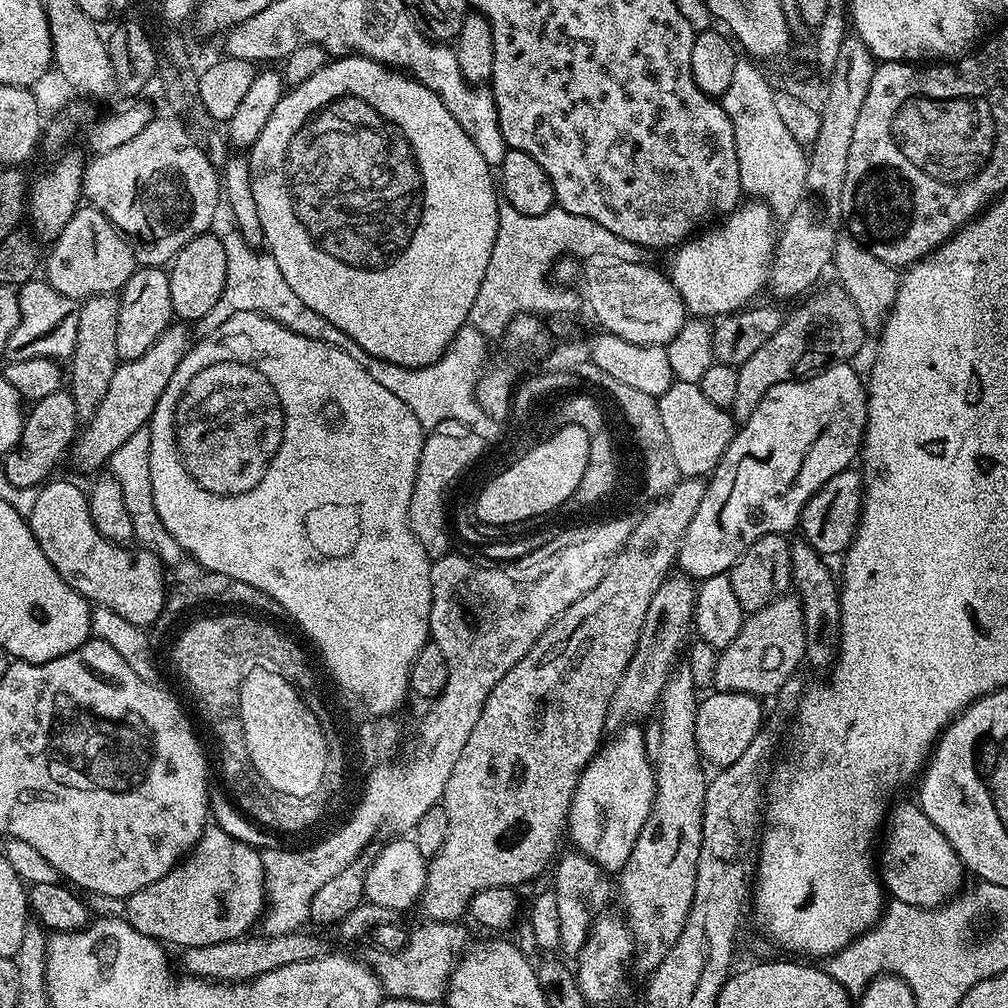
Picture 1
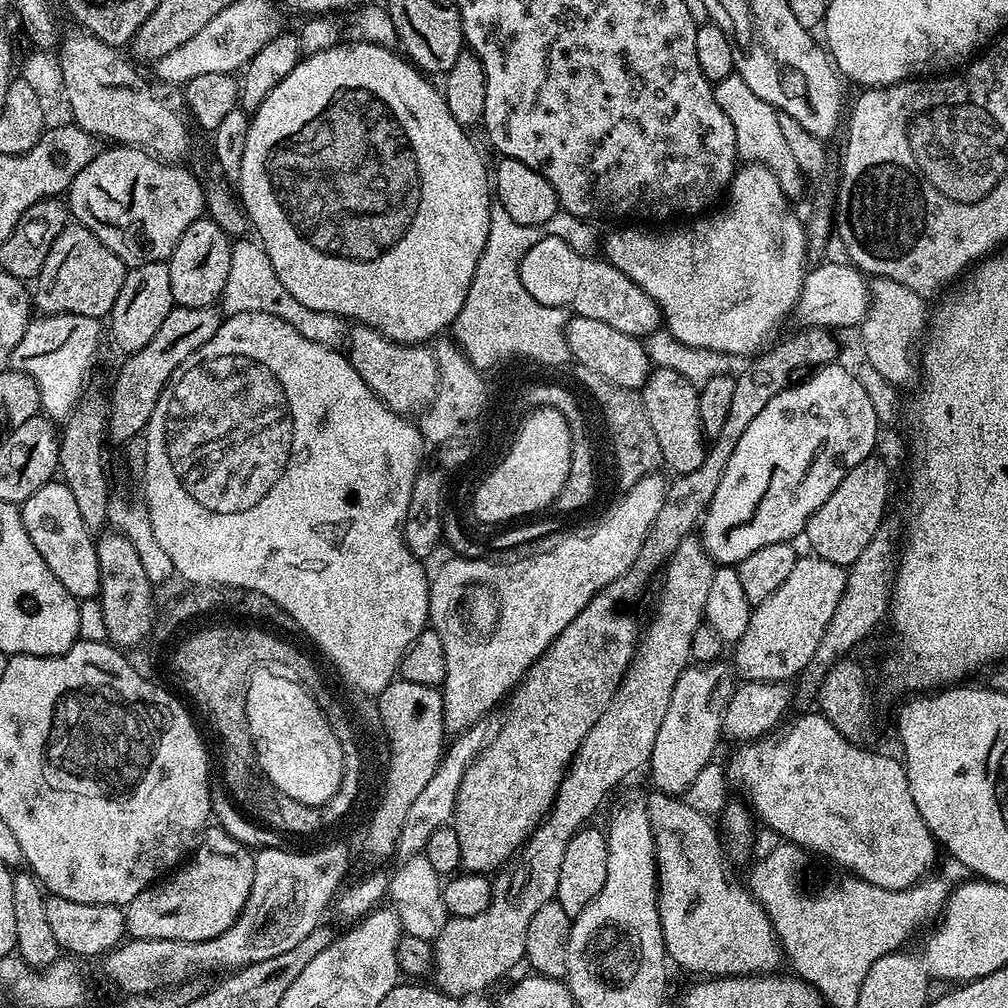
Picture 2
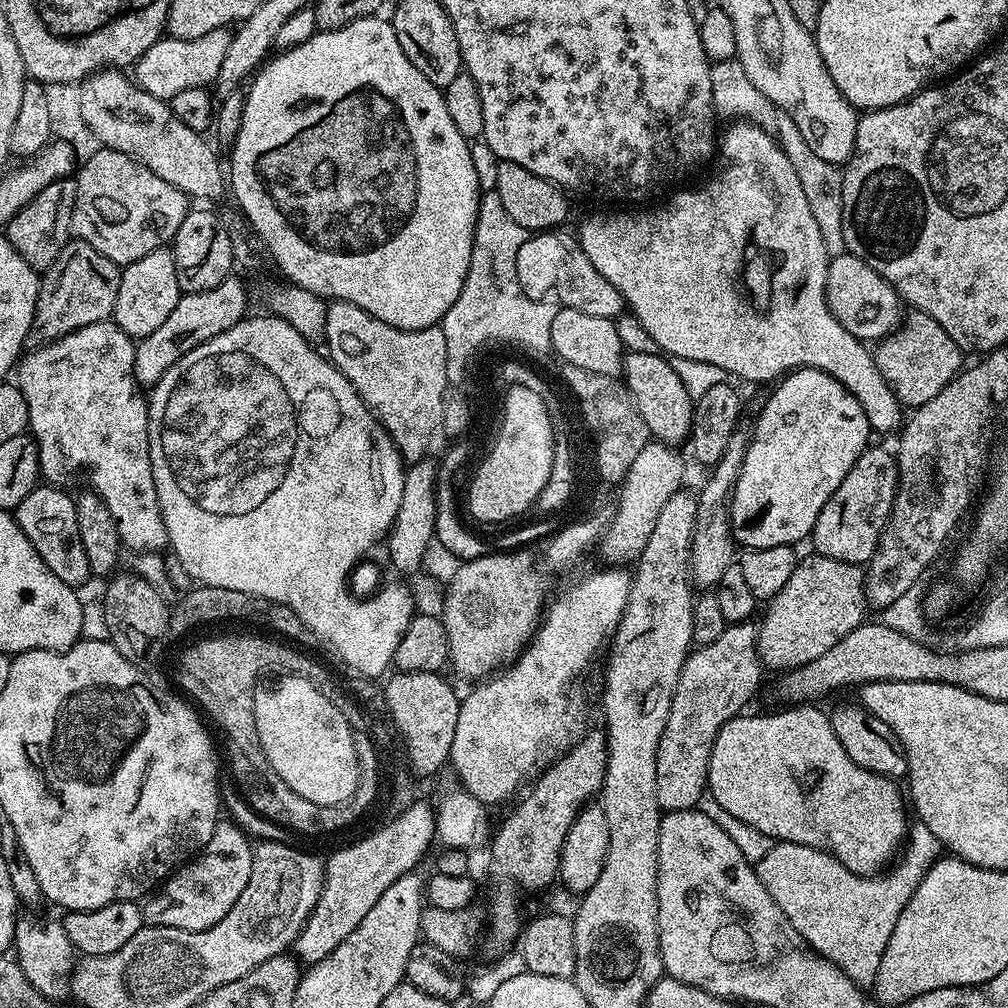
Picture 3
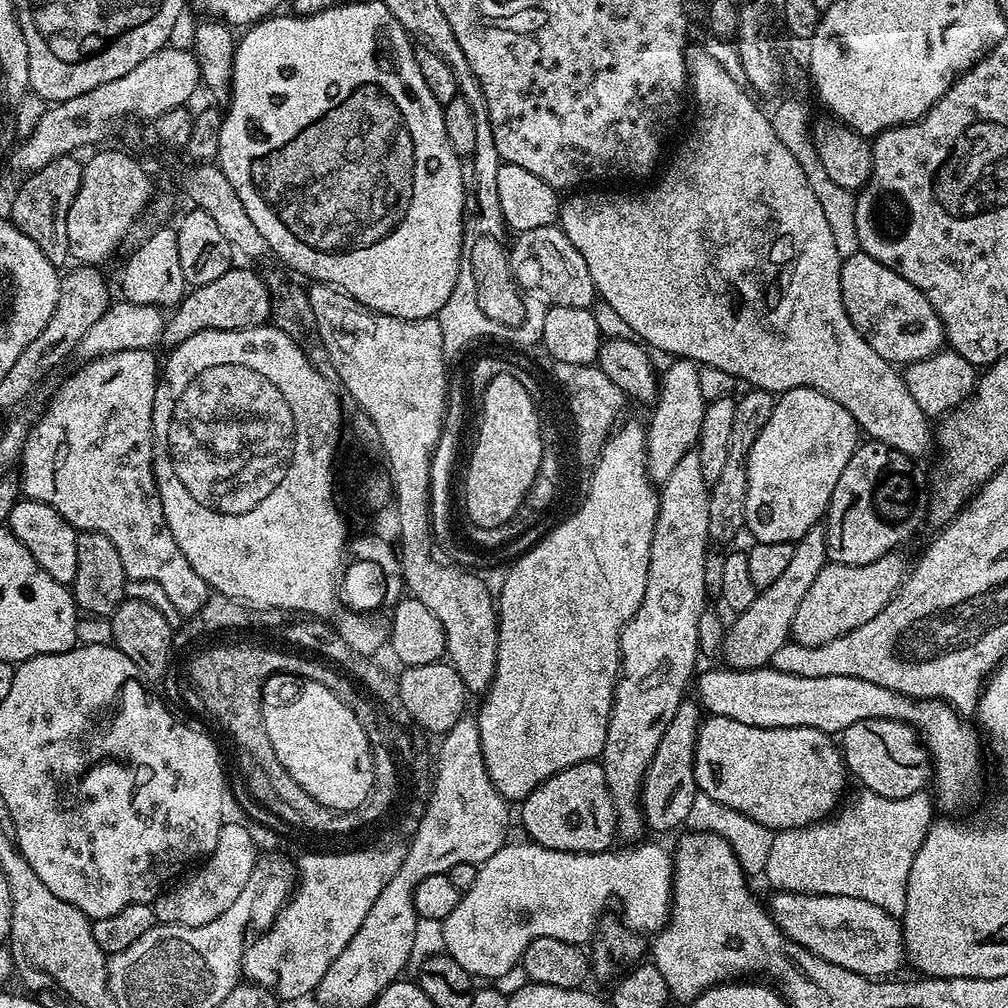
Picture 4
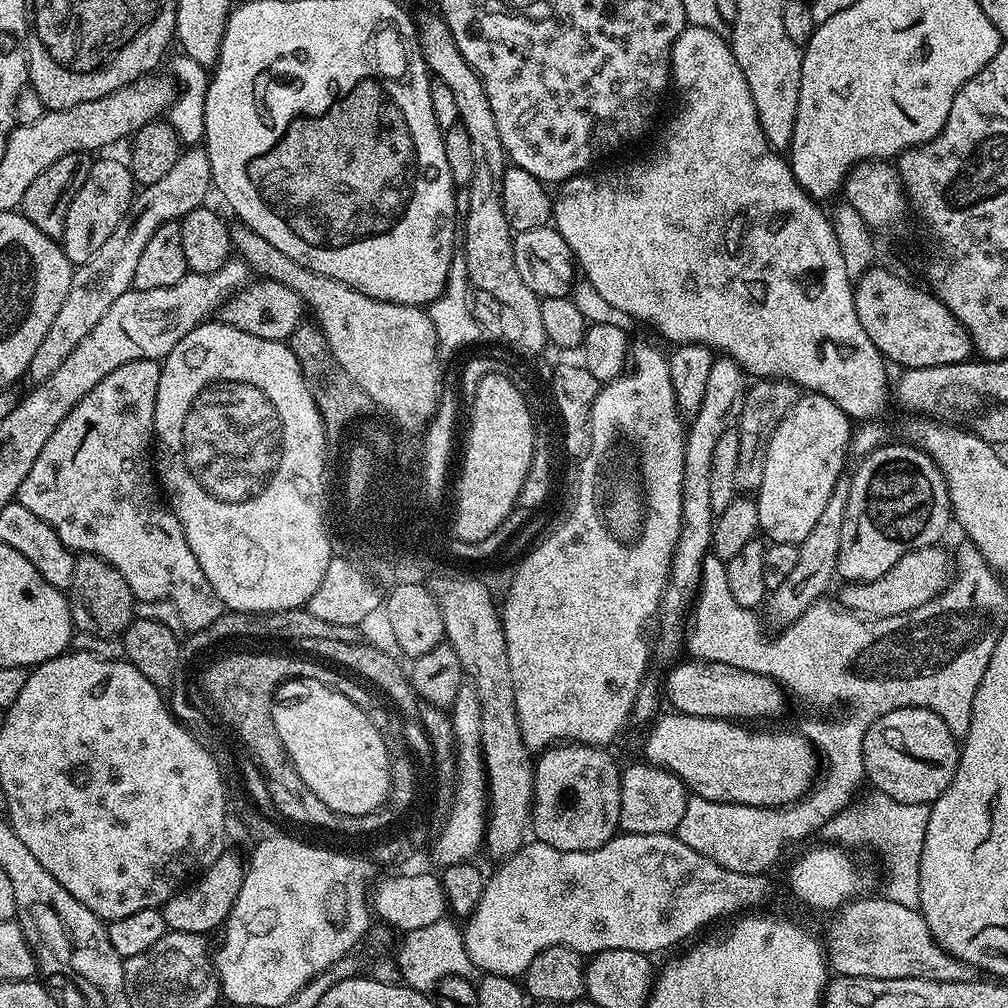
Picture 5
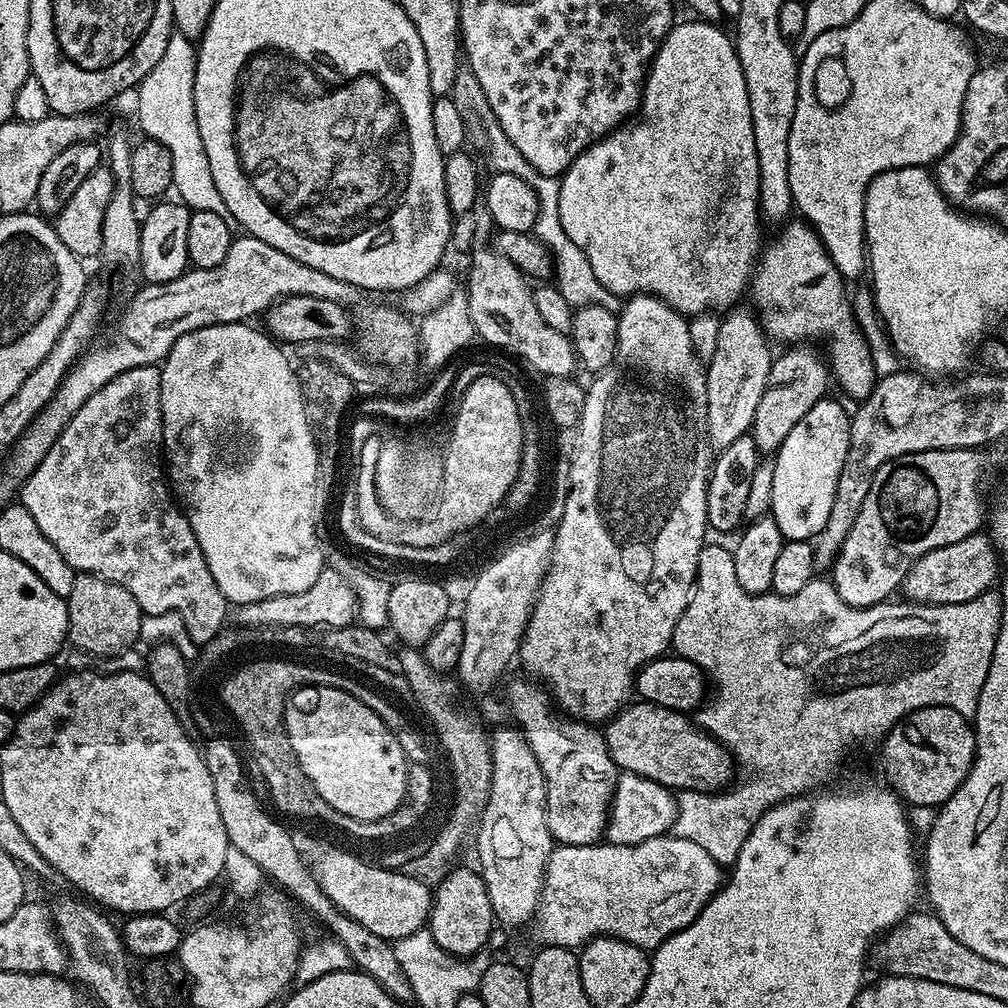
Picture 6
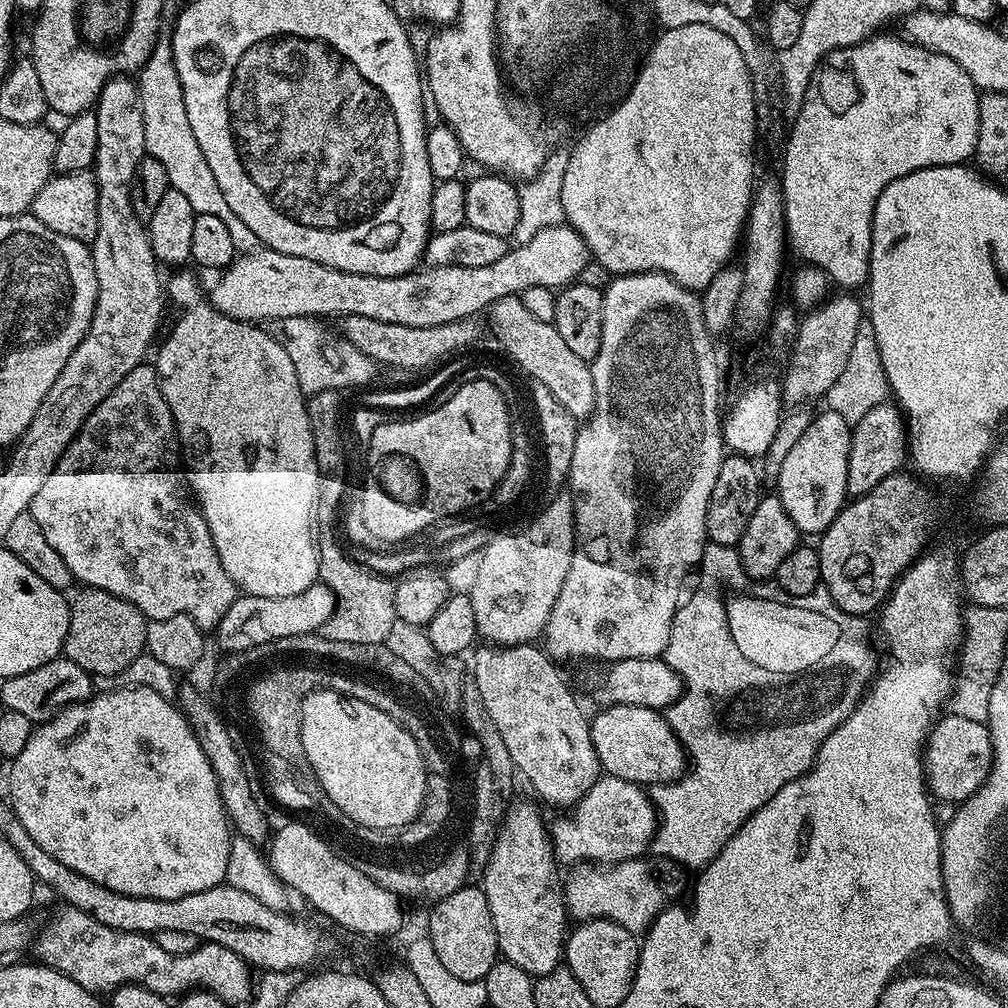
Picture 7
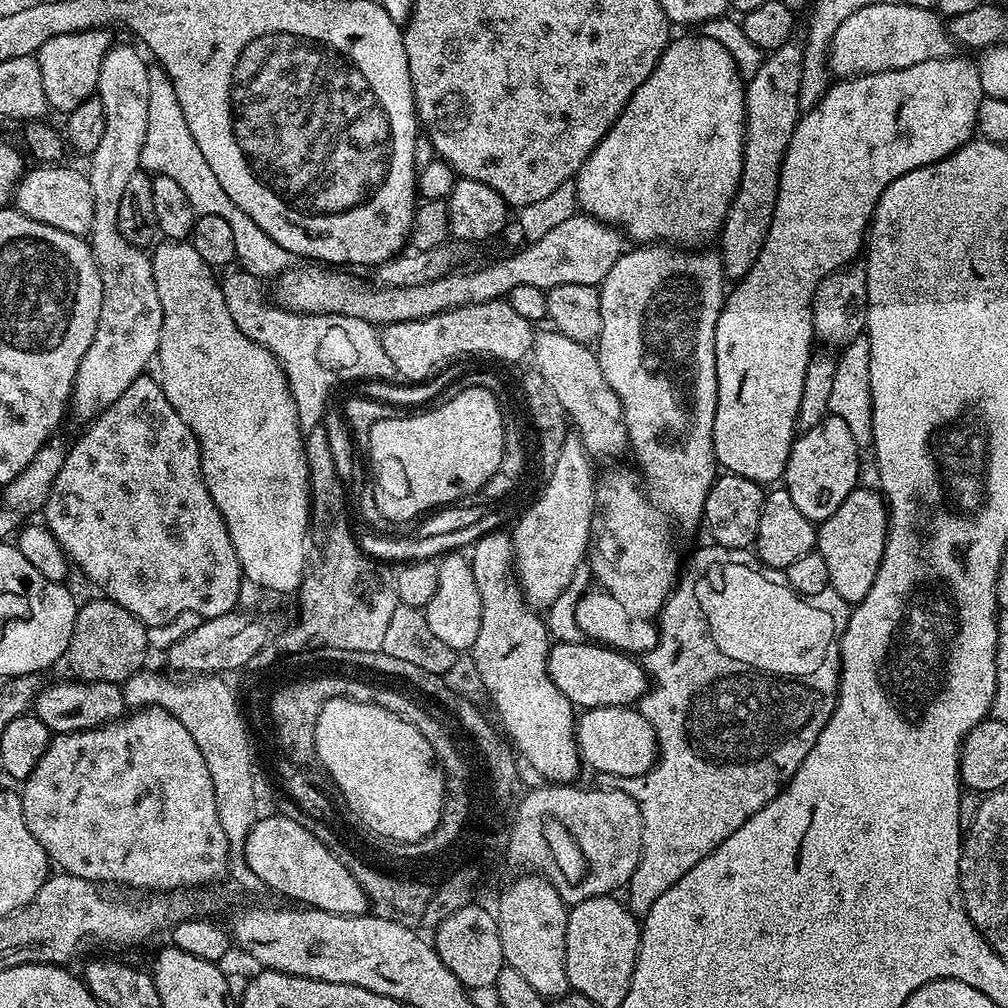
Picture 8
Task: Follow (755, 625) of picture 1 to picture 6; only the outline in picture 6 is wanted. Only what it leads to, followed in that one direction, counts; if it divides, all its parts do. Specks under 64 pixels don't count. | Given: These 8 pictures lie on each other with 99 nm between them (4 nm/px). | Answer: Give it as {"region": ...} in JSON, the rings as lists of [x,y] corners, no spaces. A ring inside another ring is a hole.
{"region":[[[984,534],[967,536],[962,542],[935,548],[915,560],[906,574],[902,592],[918,604],[961,604],[993,591],[1001,572],[1000,558],[991,539]]]}

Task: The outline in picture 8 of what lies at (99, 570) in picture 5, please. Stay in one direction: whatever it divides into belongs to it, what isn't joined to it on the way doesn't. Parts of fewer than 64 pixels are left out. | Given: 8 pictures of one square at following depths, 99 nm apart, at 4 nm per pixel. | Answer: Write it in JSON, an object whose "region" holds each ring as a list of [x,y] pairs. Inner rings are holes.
{"region":[[[98,597],[77,609],[74,634],[71,635],[70,646],[65,652],[68,664],[75,679],[114,682],[123,684],[136,672],[143,669],[146,654],[150,652],[147,642],[147,625],[125,607],[118,606],[113,600]]]}

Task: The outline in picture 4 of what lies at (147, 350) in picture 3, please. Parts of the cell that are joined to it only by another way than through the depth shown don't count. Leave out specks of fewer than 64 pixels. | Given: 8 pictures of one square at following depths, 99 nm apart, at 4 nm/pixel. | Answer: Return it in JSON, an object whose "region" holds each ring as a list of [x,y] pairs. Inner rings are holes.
{"region":[[[233,266],[226,270],[226,274],[222,274],[222,278],[214,278],[214,282],[206,282],[206,286],[192,288],[184,299],[171,309],[170,315],[164,321],[162,340],[165,345],[168,343],[168,346],[175,346],[186,342],[186,338],[211,328],[256,328],[259,324],[268,324],[271,314],[272,303],[264,285],[263,275],[252,268]]]}

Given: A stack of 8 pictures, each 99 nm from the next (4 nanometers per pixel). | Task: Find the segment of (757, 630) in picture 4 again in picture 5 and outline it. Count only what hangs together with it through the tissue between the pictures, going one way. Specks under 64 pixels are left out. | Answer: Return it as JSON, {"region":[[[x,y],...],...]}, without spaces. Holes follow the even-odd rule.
{"region":[[[841,478],[830,494],[830,502],[822,509],[818,523],[811,528],[810,534],[798,545],[798,562],[790,570],[782,586],[771,589],[766,600],[766,608],[772,611],[774,619],[780,626],[787,626],[796,620],[805,610],[825,595],[832,580],[837,579],[838,548],[842,546],[842,522],[846,522],[846,502],[850,498],[850,483]]]}

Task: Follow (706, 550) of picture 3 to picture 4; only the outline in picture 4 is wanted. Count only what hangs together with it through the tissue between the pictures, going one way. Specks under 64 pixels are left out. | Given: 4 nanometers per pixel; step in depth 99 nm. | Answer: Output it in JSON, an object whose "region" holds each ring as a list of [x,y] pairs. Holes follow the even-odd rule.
{"region":[[[749,387],[744,397],[739,397],[734,406],[734,427],[730,433],[730,455],[726,458],[726,467],[722,470],[718,482],[710,485],[708,501],[710,502],[709,541],[732,540],[745,527],[746,486],[748,485],[748,455],[762,434],[762,426],[770,422],[770,414],[774,414],[776,396],[761,388]]]}

